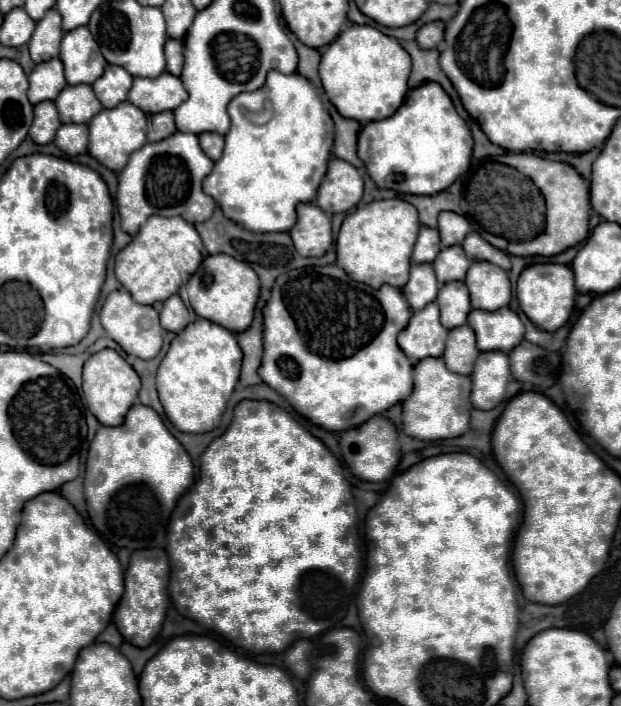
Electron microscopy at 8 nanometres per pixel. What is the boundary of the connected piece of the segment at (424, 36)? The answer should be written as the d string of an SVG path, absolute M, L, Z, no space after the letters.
M431 21L427 25L423 25L417 31L417 45L425 47L425 49L433 49L435 45L439 45L443 41L443 29L445 29L445 21Z

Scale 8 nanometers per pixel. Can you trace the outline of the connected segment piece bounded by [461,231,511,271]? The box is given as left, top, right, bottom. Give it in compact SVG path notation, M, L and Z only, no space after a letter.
M471 231L465 241L461 243L461 247L465 249L465 253L469 255L471 261L477 261L477 259L485 259L489 263L497 263L501 269L509 271L511 269L511 261L509 261L509 255L497 247L493 247L491 243L485 243L485 239L481 239L475 231Z

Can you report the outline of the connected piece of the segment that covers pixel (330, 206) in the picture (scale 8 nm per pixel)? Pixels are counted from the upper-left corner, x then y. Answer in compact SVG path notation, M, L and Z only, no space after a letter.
M331 159L327 165L325 179L317 193L317 207L325 213L343 213L353 209L363 195L361 173L343 159Z

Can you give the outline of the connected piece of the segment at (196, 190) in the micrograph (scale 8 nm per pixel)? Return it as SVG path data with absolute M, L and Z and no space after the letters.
M177 131L167 139L145 143L141 149L133 151L125 169L119 173L117 207L123 231L135 235L149 215L181 215L189 223L207 221L213 215L215 201L203 193L201 183L211 169L213 161L201 151L199 139L193 133Z

